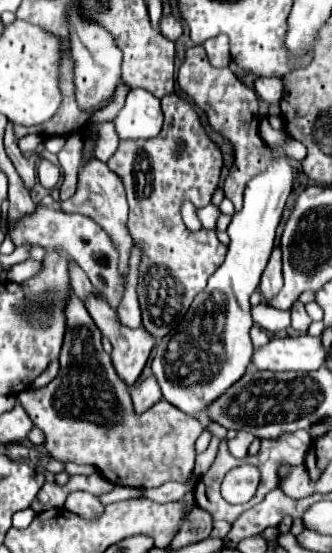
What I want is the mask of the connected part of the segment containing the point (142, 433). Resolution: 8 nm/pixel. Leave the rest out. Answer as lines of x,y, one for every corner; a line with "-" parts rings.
74,294
66,304
66,320
58,378
40,390
30,388
18,394
34,424
44,430
50,456
60,462
92,464
118,486
146,490
170,480
186,482
194,472
194,442
202,434
202,424
166,400
136,416
130,392
116,376
110,356
102,348
102,334

